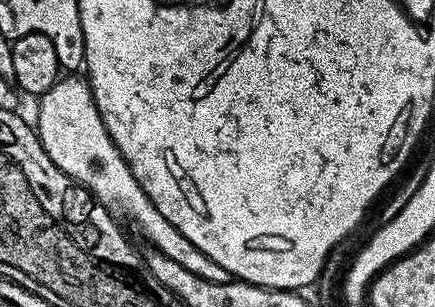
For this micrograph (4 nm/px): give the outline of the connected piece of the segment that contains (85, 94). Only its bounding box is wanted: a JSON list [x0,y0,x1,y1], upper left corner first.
[37,77,232,281]

